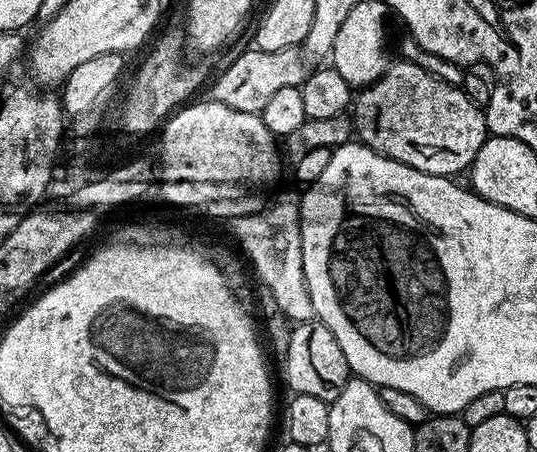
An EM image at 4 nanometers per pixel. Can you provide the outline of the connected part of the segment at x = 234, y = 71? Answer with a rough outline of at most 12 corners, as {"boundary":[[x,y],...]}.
{"boundary":[[294,48],[241,53],[214,77],[209,96],[261,114],[281,86],[309,68]]}

